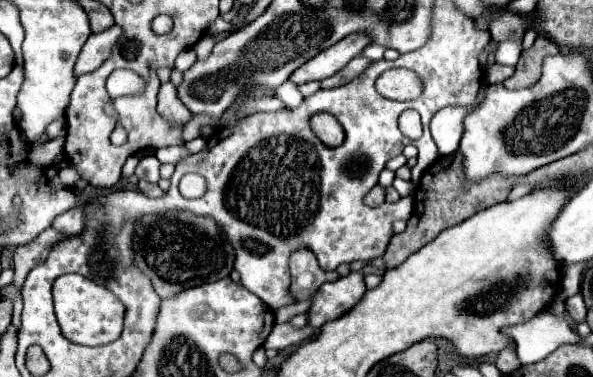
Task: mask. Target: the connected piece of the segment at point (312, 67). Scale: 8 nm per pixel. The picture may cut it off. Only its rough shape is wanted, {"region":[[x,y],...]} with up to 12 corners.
{"region":[[348,35],[312,57],[290,77],[296,85],[322,81],[360,55],[370,39]]}

